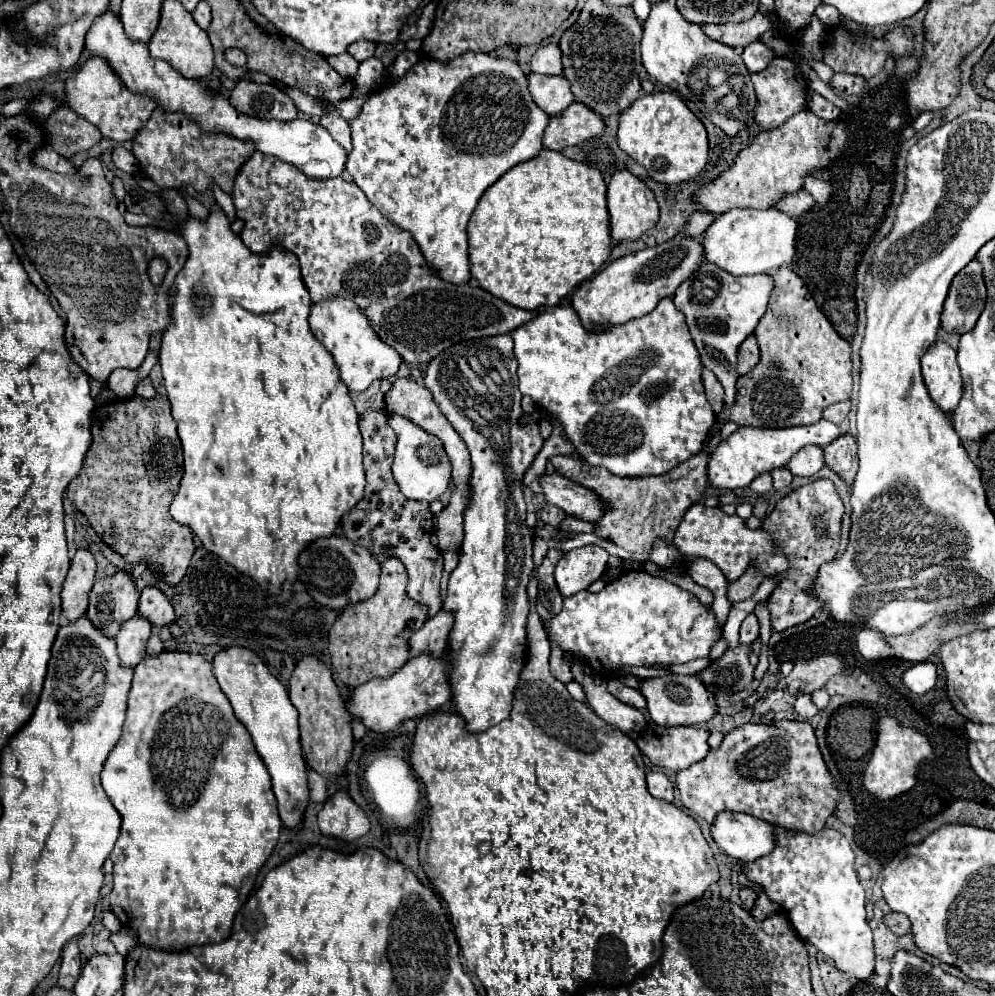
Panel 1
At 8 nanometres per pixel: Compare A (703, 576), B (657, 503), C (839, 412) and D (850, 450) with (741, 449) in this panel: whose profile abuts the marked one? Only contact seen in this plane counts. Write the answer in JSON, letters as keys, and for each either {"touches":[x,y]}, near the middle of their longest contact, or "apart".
{"A":"apart","B":{"touches":[707,469]},"C":{"touches":[831,421]},"D":{"touches":[832,440]}}

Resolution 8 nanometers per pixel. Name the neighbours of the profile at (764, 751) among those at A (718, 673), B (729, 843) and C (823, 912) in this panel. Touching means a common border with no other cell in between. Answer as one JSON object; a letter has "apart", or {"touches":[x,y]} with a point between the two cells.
{"A":"apart","B":{"touches":[744,813]},"C":{"touches":[799,831]}}

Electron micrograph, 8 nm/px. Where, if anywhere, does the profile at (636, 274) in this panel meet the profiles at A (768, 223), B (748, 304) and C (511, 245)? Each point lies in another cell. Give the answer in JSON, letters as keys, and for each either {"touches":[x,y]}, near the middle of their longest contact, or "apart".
{"A":{"touches":[703,249]},"B":{"touches":[685,279]},"C":{"touches":[590,278]}}

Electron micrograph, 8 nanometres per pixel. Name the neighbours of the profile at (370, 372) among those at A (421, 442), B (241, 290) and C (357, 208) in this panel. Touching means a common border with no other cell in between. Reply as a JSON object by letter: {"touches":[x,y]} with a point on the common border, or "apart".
{"A":"apart","B":{"touches":[326,350]},"C":{"touches":[366,317]}}

